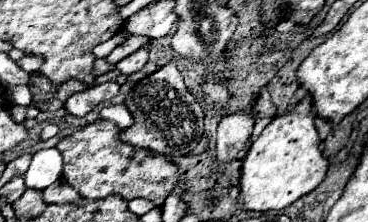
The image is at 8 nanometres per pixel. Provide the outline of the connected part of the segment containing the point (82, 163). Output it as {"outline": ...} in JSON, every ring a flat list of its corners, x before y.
{"outline":[[95,120,69,138,63,138,57,149,63,154,63,180,79,190,81,196,99,200,107,194,121,194,123,198,147,198,155,206,161,206,171,194,173,184,179,180,179,168,171,164,165,156,151,154,143,148,119,142,121,128,111,126,111,122]]}

